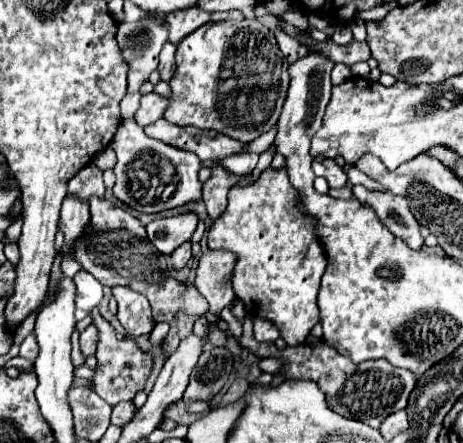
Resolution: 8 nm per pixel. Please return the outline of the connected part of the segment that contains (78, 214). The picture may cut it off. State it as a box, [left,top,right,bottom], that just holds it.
[58,195,90,243]

